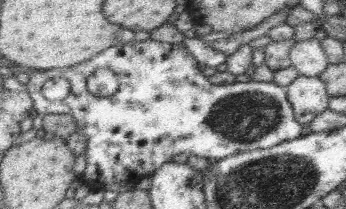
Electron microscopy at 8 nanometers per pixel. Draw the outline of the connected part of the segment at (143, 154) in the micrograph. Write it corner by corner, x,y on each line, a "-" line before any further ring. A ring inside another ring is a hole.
151,38
145,42
135,42
134,40
131,43
112,46
112,49
104,50
104,53
96,55
91,61
83,62
83,64
74,65
73,67
30,71
30,80
27,84
27,88
29,93
35,99
36,110
38,110
40,114
44,116
47,114
73,114
78,119
78,131
85,134
88,138
87,153
85,154
87,156
87,168
81,175
81,179
84,180
85,183
90,184
106,185
127,182
128,180
141,180
146,176
152,175
157,170
160,170
160,168
162,168
167,162
170,162
172,156
176,156
176,154
203,156
206,159
215,158
219,161
238,153
247,153
258,149
269,149
282,145
283,142
286,141
295,141
297,138
304,136
304,134
308,134
308,126
300,122
295,114
295,106
292,104
287,87
280,86
279,83
276,82
254,80
248,82
238,81
237,83
223,86
222,84
214,84
211,81
211,77
204,74
203,69
204,66
194,58
194,54
186,48
186,44
161,42
-
100,69
115,70
121,78
120,90
110,99
102,99
101,97
91,96
89,94
88,79
91,76
94,76
94,74
96,74
-
52,78
64,78
68,80
72,86
71,93
62,101
50,101
46,99
44,94
42,94
44,84
46,84
48,80
52,80

